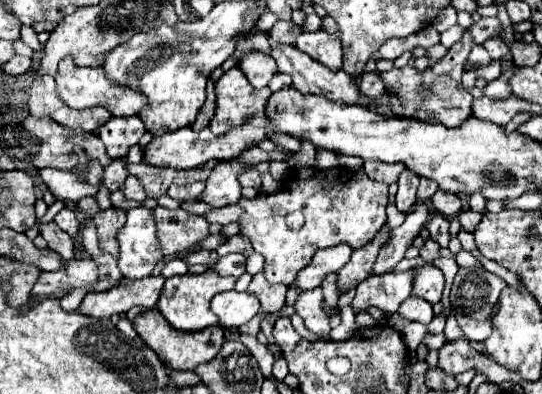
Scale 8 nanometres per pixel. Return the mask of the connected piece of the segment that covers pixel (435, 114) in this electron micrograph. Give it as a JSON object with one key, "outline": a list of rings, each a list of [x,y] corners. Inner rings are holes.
{"outline":[[[495,17],[493,19],[481,19],[481,21],[473,23],[471,29],[465,33],[465,37],[459,43],[455,43],[441,61],[437,61],[433,67],[425,69],[423,73],[419,73],[415,67],[409,67],[409,65],[405,69],[377,71],[377,75],[385,83],[385,91],[389,93],[391,99],[395,99],[395,101],[391,101],[393,115],[417,119],[417,121],[427,121],[427,123],[441,123],[441,125],[447,125],[447,127],[461,125],[471,115],[471,103],[473,103],[473,97],[461,85],[463,61],[467,59],[473,45],[477,45],[479,41],[483,43],[485,39],[499,35],[497,25],[499,25],[499,21]],[[449,69],[461,69],[461,73],[449,71]],[[419,89],[423,89],[425,93],[421,93]]]}

